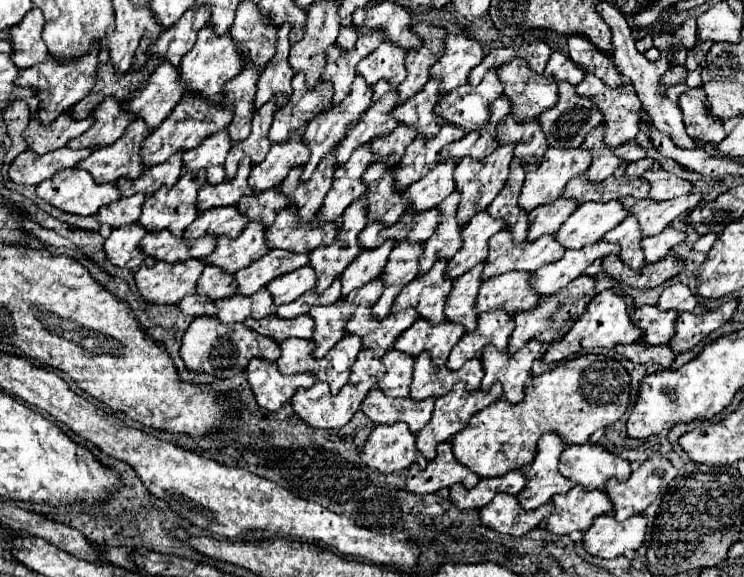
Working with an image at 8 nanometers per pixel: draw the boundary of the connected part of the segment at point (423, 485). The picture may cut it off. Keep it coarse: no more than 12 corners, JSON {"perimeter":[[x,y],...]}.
{"perimeter":[[451,443],[423,471],[411,465],[405,489],[435,493],[455,483],[473,489],[479,477],[457,463]]}

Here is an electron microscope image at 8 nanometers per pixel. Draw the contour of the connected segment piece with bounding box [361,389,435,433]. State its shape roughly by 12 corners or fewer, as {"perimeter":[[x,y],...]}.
{"perimeter":[[371,389],[361,409],[375,425],[429,423],[433,397],[393,399]]}

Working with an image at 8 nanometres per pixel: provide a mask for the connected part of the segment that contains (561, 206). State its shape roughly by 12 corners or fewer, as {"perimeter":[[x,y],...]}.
{"perimeter":[[559,197],[529,213],[525,241],[557,233],[561,221],[577,209]]}

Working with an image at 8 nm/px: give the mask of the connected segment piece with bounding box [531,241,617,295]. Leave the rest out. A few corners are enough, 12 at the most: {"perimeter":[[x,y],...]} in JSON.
{"perimeter":[[605,241],[565,251],[533,273],[531,289],[553,295],[577,279],[595,259],[617,253]]}

